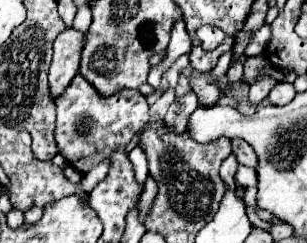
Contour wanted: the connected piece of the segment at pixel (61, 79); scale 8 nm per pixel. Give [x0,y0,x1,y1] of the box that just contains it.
[48,29,82,99]

